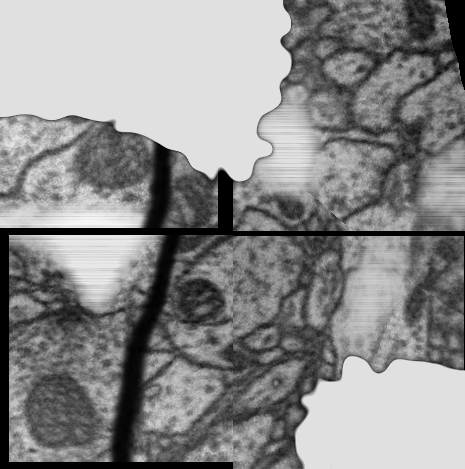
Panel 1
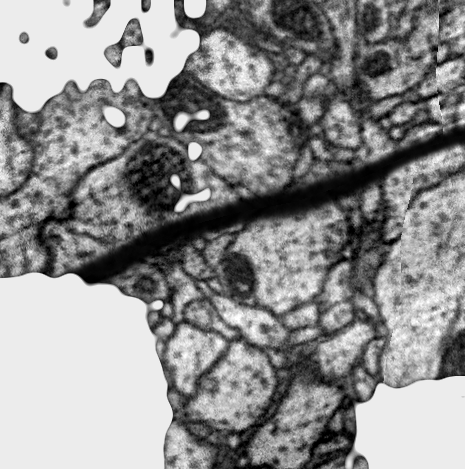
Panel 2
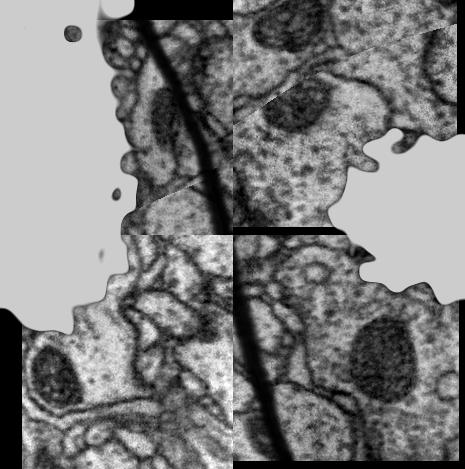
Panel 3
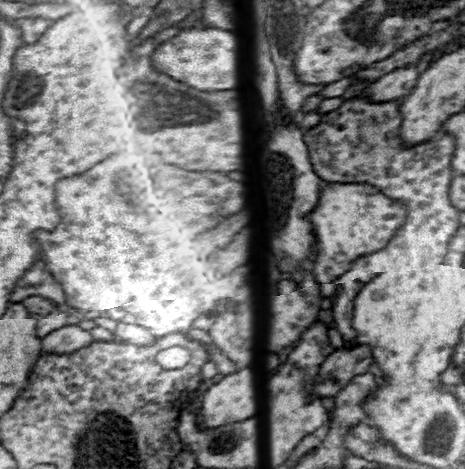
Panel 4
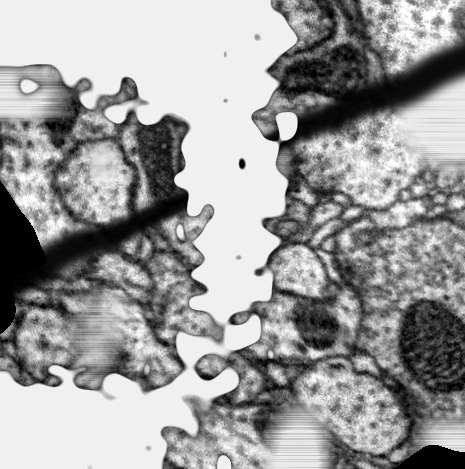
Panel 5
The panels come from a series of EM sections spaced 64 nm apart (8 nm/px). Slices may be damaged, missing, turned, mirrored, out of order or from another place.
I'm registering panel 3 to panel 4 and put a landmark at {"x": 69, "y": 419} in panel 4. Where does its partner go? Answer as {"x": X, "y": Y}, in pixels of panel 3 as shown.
{"x": 424, "y": 326}

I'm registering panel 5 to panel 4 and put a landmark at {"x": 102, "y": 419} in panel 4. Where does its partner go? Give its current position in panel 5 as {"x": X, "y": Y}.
{"x": 437, "y": 307}

